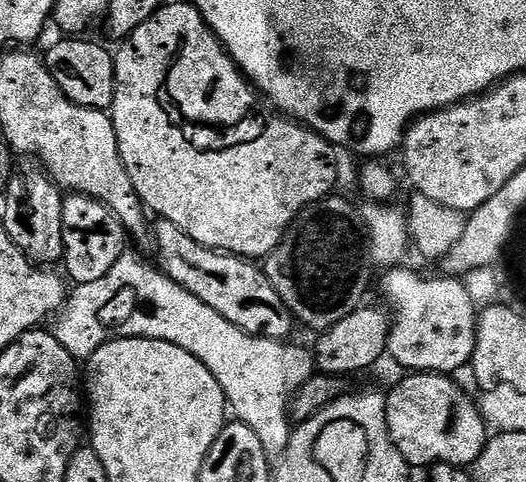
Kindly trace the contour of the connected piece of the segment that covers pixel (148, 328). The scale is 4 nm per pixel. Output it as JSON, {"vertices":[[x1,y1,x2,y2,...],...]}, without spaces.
{"vertices":[[126,251,103,279,76,286,52,322,53,337,78,363,88,361,111,338,142,337,183,347,215,375,228,412,255,431,267,456,280,459,291,436,289,402,299,387,315,376,314,354,301,345,267,339,227,323,215,307,207,307,203,299,195,299,191,291,150,265,140,261,133,251]]}

